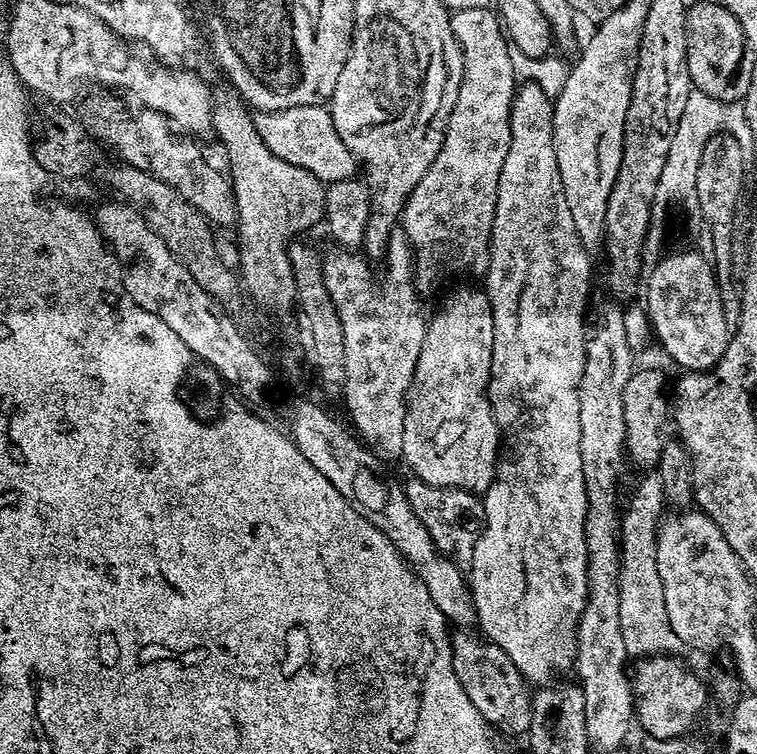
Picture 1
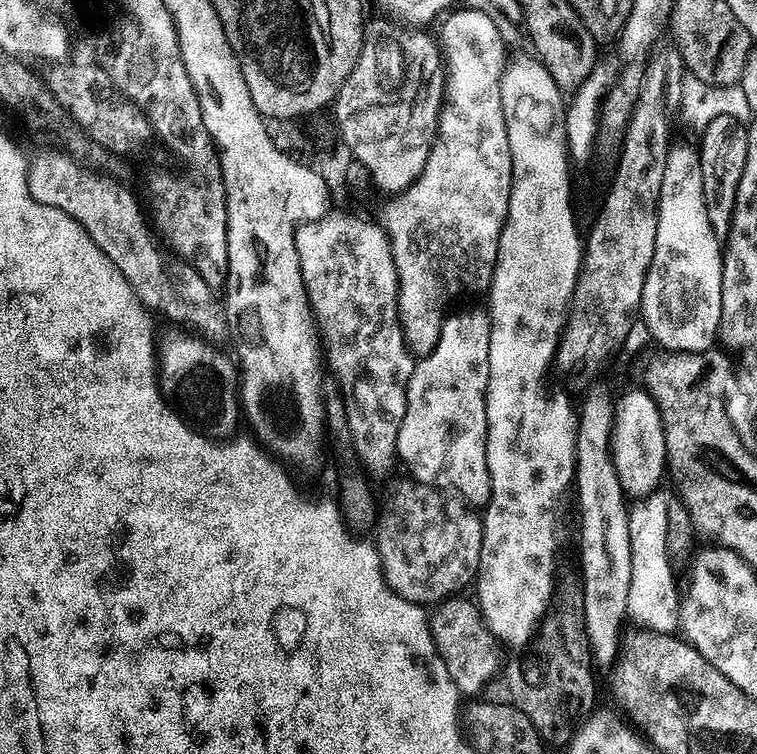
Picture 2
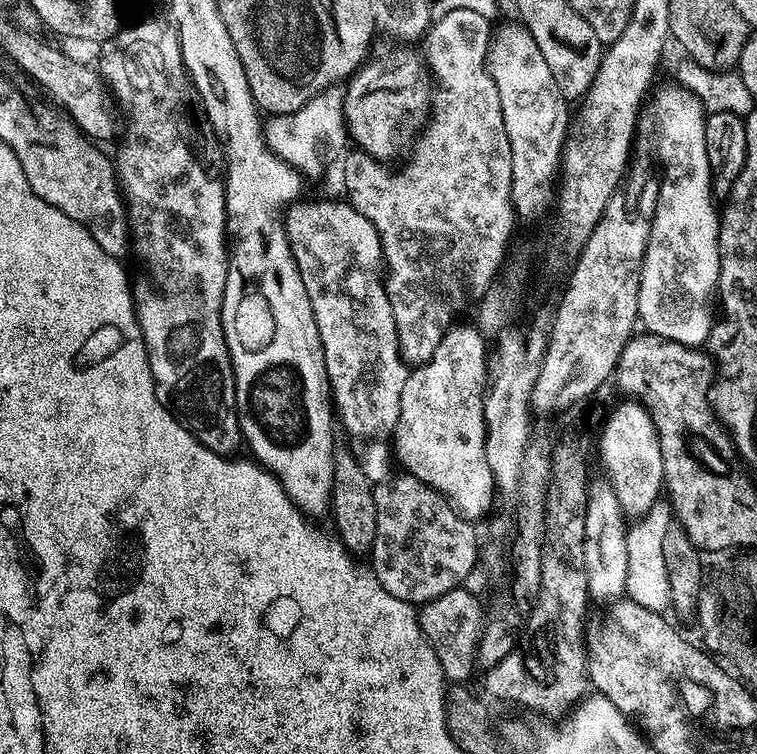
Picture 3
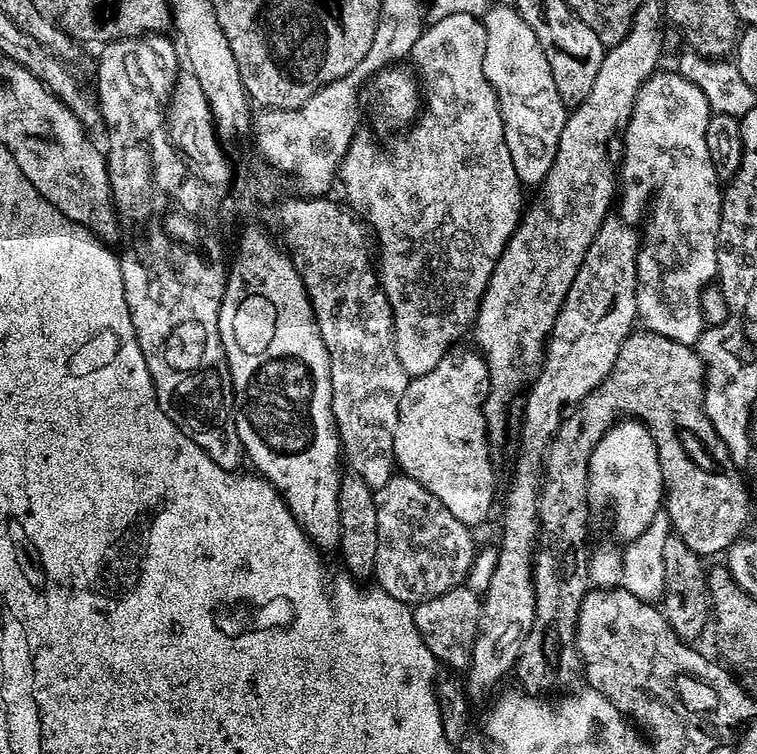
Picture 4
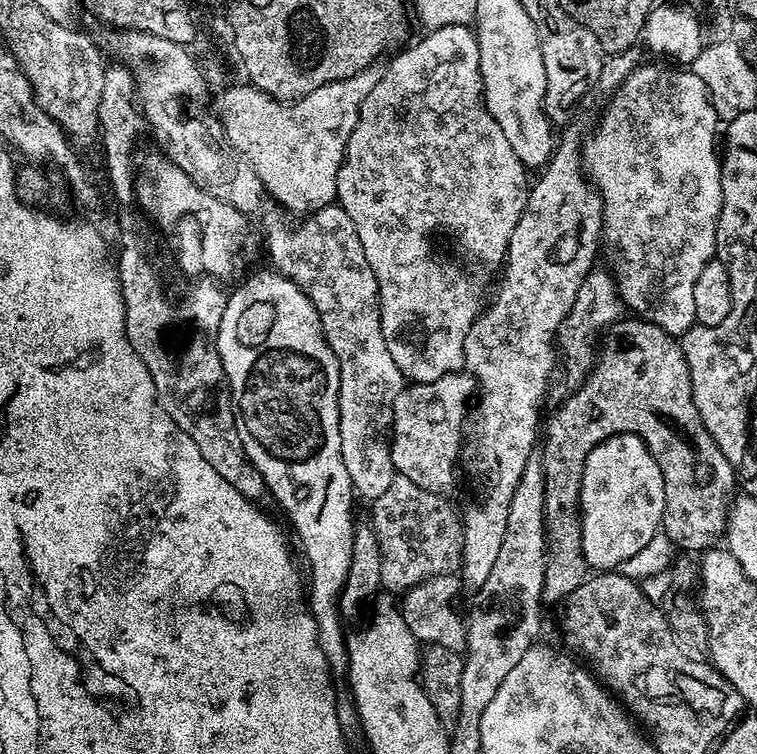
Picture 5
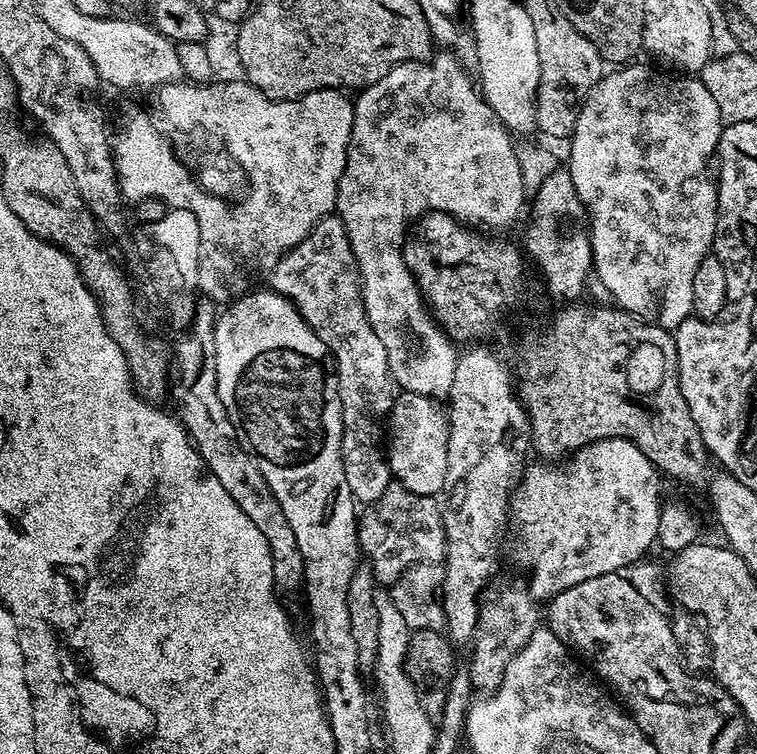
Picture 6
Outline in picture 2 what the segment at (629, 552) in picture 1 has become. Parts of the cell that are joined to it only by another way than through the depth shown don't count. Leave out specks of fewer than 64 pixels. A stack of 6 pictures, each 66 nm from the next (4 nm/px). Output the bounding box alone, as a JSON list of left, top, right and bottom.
[627,488,679,635]

